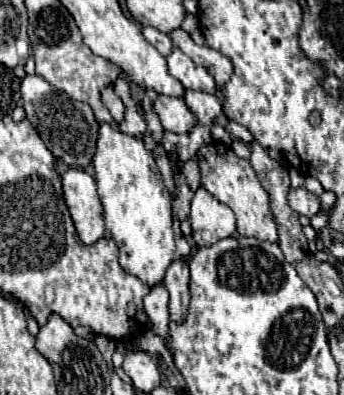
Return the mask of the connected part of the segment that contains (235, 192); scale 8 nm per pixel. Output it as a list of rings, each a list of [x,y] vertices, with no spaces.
[[[210,144],[206,148],[198,150],[198,162],[200,162],[200,174],[202,174],[202,186],[228,204],[236,218],[238,218],[238,234],[240,236],[254,236],[258,240],[278,242],[278,224],[274,222],[274,216],[270,212],[270,194],[262,188],[250,160],[238,158],[230,146],[224,144]]]

